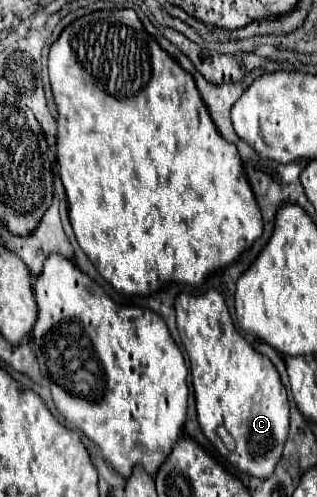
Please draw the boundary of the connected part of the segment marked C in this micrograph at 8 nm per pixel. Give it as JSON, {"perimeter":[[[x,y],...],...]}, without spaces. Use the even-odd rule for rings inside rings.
{"perimeter":[[[211,289],[211,297],[201,299],[179,295],[175,299],[175,311],[177,329],[189,353],[197,417],[203,433],[241,473],[267,479],[281,459],[289,431],[289,401],[283,383],[279,383],[277,369],[237,333],[219,291]],[[219,425],[223,425],[235,441],[231,451],[217,435]]]}

